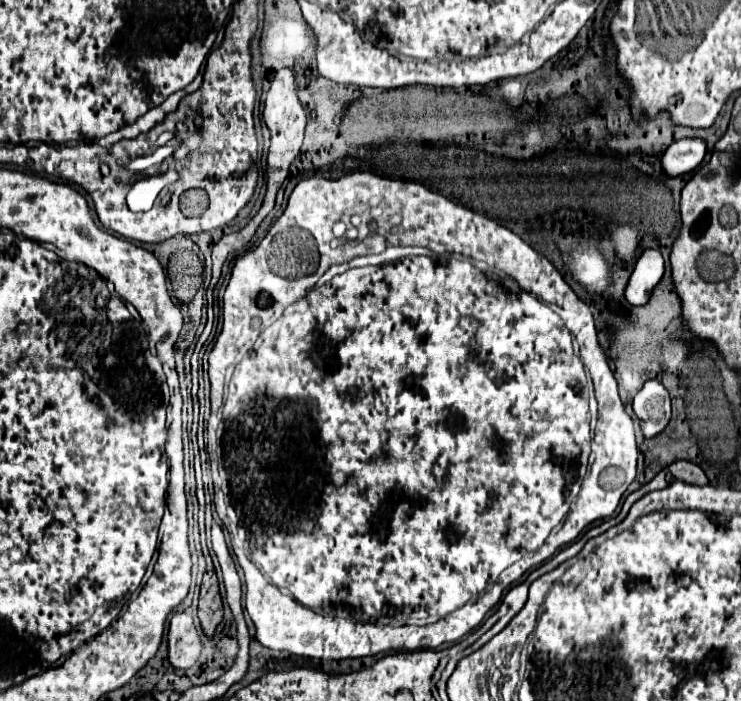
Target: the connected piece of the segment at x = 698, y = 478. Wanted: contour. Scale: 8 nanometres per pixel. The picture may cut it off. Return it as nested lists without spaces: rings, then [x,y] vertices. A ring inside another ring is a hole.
[[[678,460],[678,462],[670,464],[668,468],[670,468],[670,472],[672,472],[674,478],[680,478],[680,480],[684,480],[684,482],[688,482],[688,484],[696,484],[696,486],[708,484],[706,474],[704,474],[702,468],[700,468],[698,464],[694,464],[694,462]]]

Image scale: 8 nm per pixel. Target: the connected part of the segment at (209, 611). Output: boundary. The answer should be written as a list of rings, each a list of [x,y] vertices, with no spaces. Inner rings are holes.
[[[200,590],[198,618],[200,618],[202,630],[208,636],[212,636],[214,628],[222,622],[222,598],[218,590]]]

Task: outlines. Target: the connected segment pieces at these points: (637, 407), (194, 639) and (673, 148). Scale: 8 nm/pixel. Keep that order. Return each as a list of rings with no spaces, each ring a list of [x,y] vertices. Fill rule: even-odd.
[[[646,380],[640,392],[634,396],[634,414],[640,418],[646,438],[660,434],[670,420],[668,390],[658,380]]]
[[[188,610],[170,616],[168,660],[174,668],[190,668],[202,652],[202,640]]]
[[[682,138],[668,146],[662,156],[662,168],[668,176],[682,176],[700,166],[706,154],[706,142],[702,138]]]

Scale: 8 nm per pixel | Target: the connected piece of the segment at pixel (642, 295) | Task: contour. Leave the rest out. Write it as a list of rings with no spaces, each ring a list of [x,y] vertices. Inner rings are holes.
[[[648,248],[636,262],[636,268],[626,286],[626,300],[632,306],[642,306],[648,302],[654,286],[664,276],[664,258],[656,248]]]

